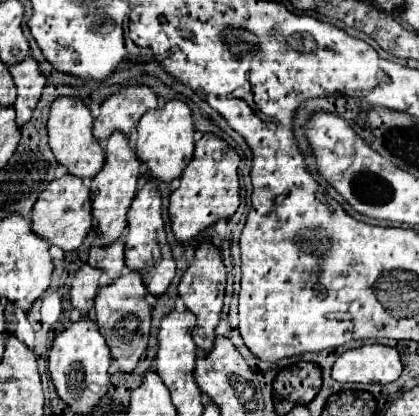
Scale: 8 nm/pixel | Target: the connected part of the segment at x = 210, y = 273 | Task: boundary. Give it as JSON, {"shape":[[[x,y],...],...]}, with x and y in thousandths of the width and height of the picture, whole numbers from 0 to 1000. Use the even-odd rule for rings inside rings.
{"shape":[[[484,584],[465,603],[461,637],[442,651],[432,680],[427,680],[427,714],[442,728],[442,743],[451,743],[470,762],[470,786],[461,791],[461,815],[475,839],[475,858],[489,858],[508,839],[513,820],[513,786],[523,776],[523,752],[532,738],[532,704],[537,704],[537,637],[527,627],[527,613],[508,584]]]}

